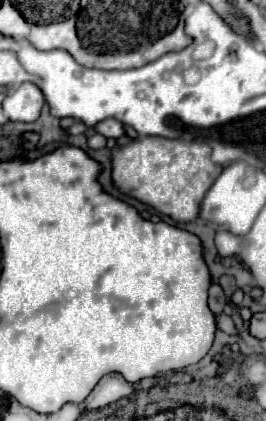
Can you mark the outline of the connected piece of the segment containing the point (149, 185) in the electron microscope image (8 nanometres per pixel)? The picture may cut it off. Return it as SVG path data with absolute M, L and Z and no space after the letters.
M146 136L116 148L112 154L112 180L128 196L138 198L174 222L194 222L200 216L200 204L222 168L210 160L210 146L202 142L170 140Z

